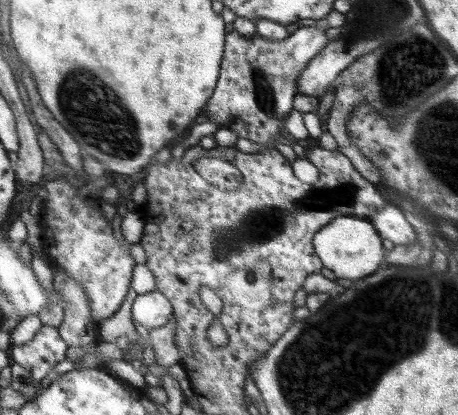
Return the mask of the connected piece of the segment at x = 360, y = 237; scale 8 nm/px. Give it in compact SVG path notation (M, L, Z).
M336 217L315 233L312 244L324 267L343 279L359 279L371 275L385 258L382 237L368 218Z

